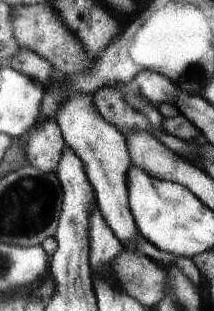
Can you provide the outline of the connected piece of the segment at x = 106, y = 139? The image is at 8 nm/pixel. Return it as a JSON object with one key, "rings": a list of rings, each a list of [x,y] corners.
{"rings":[[[93,95],[66,99],[57,112],[56,121],[66,146],[77,153],[85,164],[85,171],[94,188],[96,210],[105,217],[106,224],[113,229],[126,250],[139,252],[133,244],[139,233],[129,207],[127,172],[132,162],[125,136],[102,118],[95,107]]]}

